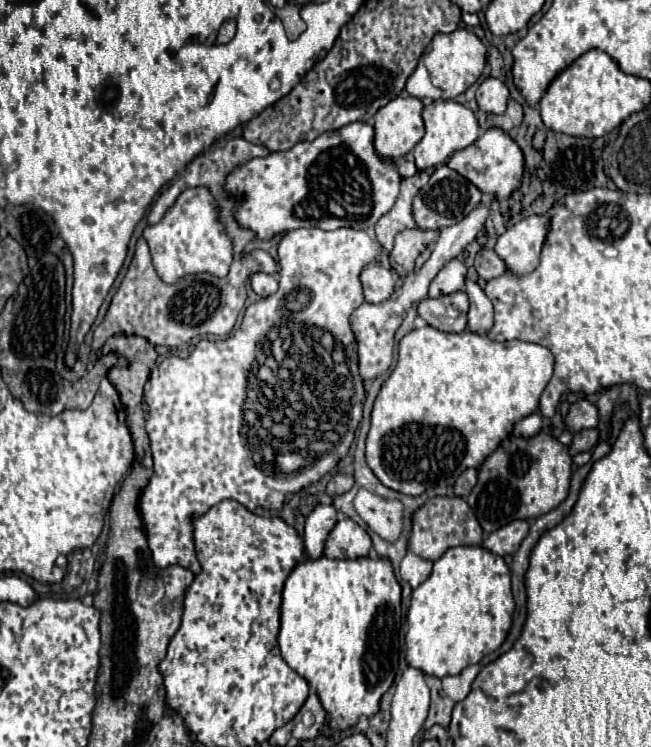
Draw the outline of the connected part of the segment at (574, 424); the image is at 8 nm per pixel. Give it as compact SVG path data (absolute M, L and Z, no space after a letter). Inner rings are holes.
M579 399L577 403L571 405L565 423L567 423L571 433L579 433L581 429L587 429L587 427L597 427L599 411L597 411L597 407L591 401Z

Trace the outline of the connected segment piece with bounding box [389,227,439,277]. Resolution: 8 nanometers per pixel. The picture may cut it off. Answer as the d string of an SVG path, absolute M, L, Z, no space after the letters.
M419 227L403 229L395 237L395 247L393 247L391 255L389 255L391 267L401 277L411 273L419 253L423 253L431 243L435 243L437 235L439 235L439 231L433 231L433 229L419 229Z

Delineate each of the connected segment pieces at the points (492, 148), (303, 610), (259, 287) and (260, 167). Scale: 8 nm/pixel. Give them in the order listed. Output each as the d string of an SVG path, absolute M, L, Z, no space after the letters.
M487 129L473 145L455 151L447 163L451 169L461 173L473 185L477 185L483 193L491 193L497 199L507 199L521 183L523 175L523 153L519 145L505 135L501 129Z
M309 559L299 563L285 581L279 629L281 657L319 695L333 731L351 729L359 717L373 717L373 713L377 713L383 693L387 693L399 671L399 629L401 587L389 559Z
M253 273L253 291L259 297L269 297L277 291L277 277L267 273Z
M349 123L337 131L325 131L315 141L301 141L285 153L269 153L265 159L253 159L241 169L235 169L227 177L225 189L233 195L245 197L237 207L237 221L243 227L253 229L259 239L271 239L299 227L319 227L325 231L339 227L373 227L377 219L393 207L401 183L395 161L377 155L373 137L375 131L369 123Z

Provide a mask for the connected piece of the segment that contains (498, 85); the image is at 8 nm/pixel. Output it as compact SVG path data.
M487 77L479 85L475 97L477 97L477 103L479 103L481 111L503 113L505 105L507 105L507 99L509 99L509 89L507 89L507 85L503 81Z

